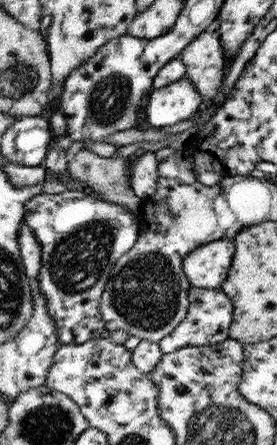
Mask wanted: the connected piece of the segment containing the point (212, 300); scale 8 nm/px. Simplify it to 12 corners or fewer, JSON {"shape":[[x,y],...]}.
{"shape":[[192,287],[187,317],[159,341],[167,354],[223,342],[234,303]]}

